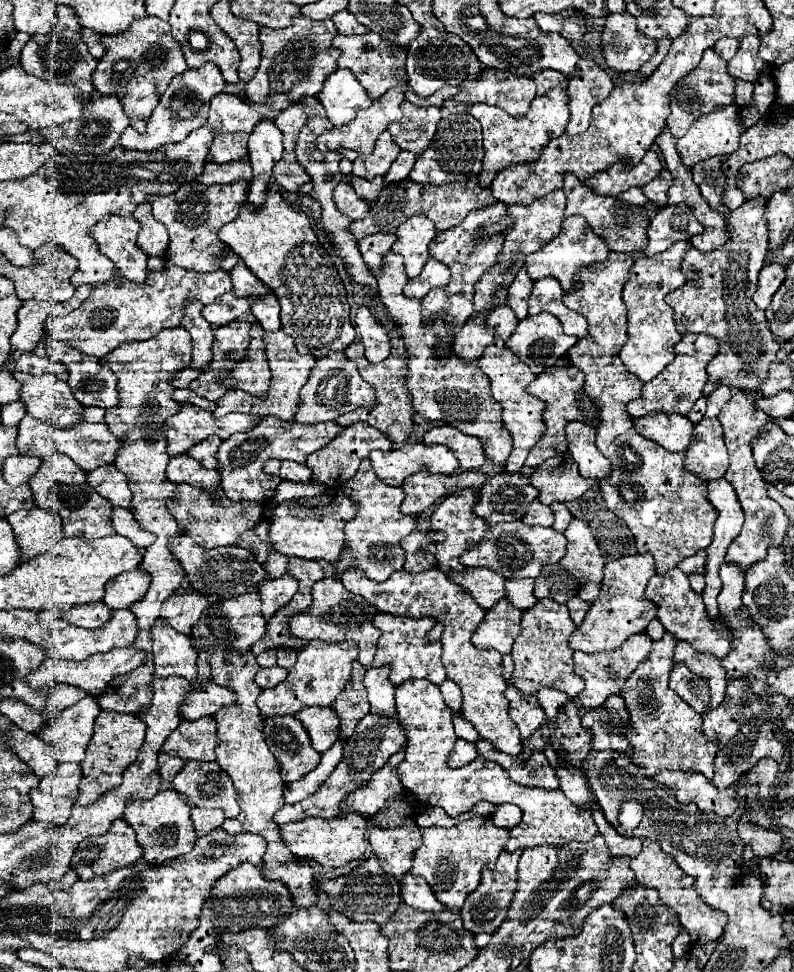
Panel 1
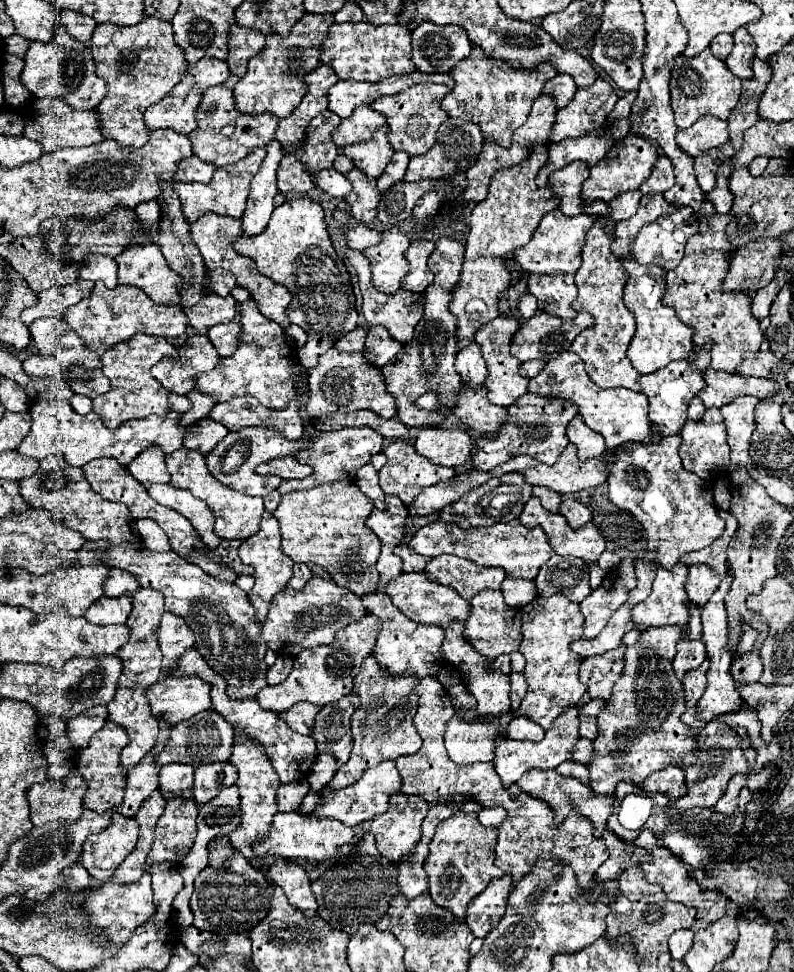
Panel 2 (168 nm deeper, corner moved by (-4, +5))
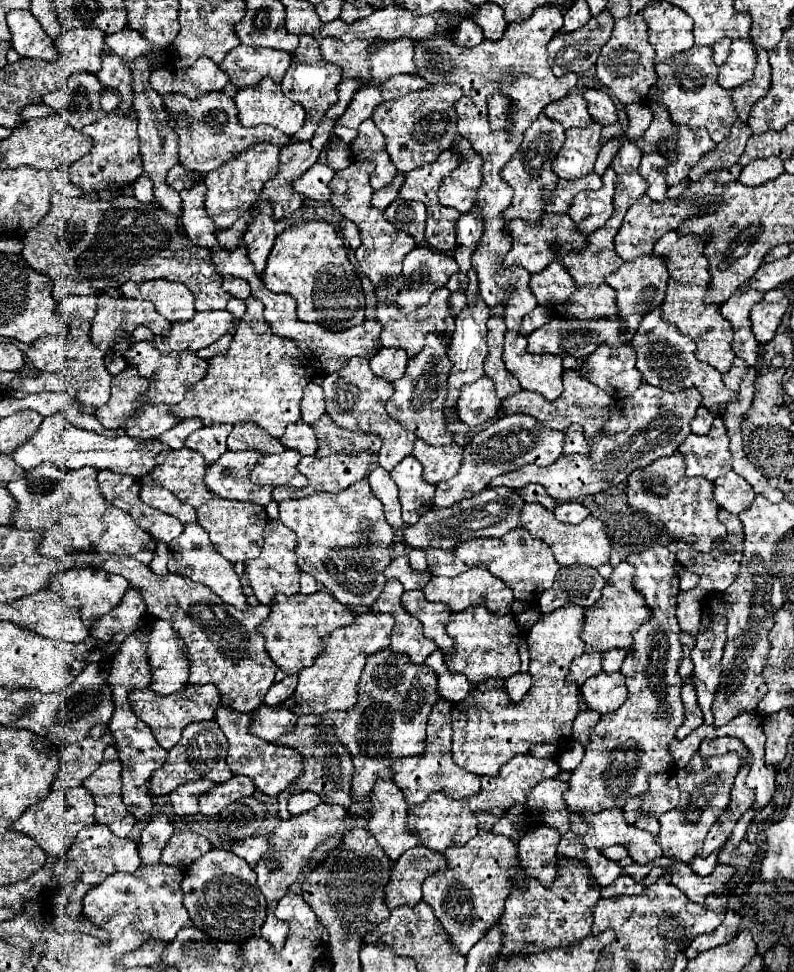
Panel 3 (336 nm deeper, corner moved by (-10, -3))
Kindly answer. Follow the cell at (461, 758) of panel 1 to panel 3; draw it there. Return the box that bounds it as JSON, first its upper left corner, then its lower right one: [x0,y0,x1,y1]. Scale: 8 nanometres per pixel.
[453,605,585,775]

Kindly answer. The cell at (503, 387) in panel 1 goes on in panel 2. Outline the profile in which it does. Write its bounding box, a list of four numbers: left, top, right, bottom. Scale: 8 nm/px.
[475,317,529,407]

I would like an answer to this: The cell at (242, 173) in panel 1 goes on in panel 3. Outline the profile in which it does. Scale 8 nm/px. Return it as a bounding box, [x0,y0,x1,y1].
[167,163,203,191]

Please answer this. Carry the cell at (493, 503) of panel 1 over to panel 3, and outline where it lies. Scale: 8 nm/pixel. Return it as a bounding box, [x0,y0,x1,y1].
[403,487,525,549]

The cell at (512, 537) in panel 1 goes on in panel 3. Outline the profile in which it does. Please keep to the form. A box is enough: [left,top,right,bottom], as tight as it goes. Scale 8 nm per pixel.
[425,527,559,603]

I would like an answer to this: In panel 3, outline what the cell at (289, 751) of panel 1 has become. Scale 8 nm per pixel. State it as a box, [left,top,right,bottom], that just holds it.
[215,703,303,797]

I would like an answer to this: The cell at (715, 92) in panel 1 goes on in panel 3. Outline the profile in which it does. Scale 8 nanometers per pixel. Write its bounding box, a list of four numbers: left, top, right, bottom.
[655,45,737,143]

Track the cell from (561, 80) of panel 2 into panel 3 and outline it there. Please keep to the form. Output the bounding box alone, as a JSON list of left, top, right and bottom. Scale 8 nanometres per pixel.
[543,93,591,129]

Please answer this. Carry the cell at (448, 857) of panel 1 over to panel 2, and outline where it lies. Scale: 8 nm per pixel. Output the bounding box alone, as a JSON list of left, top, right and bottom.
[423,812,501,921]

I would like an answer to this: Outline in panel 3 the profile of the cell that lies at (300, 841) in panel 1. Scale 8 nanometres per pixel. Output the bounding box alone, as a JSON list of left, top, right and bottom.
[231,835,275,867]

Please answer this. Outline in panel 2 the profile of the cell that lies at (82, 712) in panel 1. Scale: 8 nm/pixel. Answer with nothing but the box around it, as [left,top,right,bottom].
[67,707,107,749]

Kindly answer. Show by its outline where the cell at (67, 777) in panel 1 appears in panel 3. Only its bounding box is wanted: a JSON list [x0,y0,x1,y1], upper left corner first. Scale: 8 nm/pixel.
[13,787,95,857]

